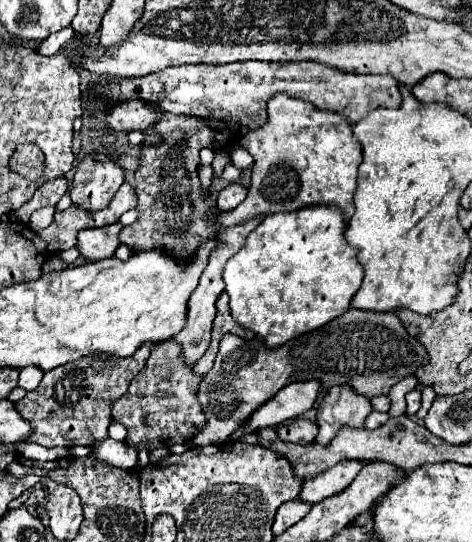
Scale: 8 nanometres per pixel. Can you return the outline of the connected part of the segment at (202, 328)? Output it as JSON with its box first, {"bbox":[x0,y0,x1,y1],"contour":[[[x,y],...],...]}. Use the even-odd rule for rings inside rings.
{"bbox":[172,222,258,368],"contour":[[[246,222],[246,224],[240,224],[240,226],[232,226],[228,230],[220,230],[220,238],[222,238],[222,246],[212,252],[212,258],[200,278],[200,284],[196,286],[196,290],[192,292],[190,296],[190,302],[188,302],[188,320],[186,320],[186,326],[172,338],[176,340],[180,346],[182,346],[182,358],[184,358],[184,366],[186,368],[192,368],[200,356],[204,356],[204,352],[208,350],[210,346],[210,330],[212,330],[212,322],[214,322],[214,314],[216,314],[216,300],[218,296],[222,294],[224,290],[224,280],[222,280],[222,272],[224,272],[224,266],[226,262],[236,254],[236,250],[240,250],[246,242],[246,236],[252,232],[252,228],[256,228],[258,224],[256,222]]]}

